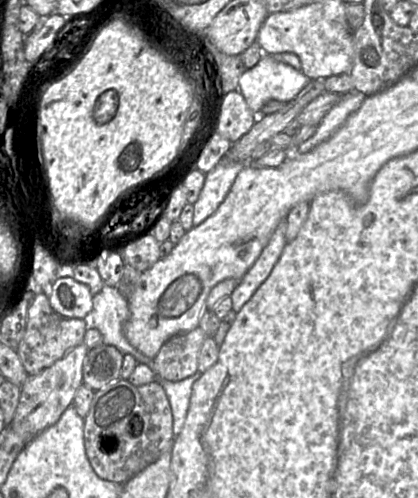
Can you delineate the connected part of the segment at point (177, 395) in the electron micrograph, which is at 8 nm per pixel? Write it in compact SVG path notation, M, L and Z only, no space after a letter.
M197 372L178 382L171 382L158 377L156 379L163 386L172 409L173 433L175 437L183 429L190 406L192 387L202 374L201 372Z

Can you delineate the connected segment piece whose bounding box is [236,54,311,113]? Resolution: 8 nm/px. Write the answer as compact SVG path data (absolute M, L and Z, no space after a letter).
M264 54L259 62L240 76L238 89L254 113L261 111L264 103L270 99L288 103L311 81L302 71L277 61L272 55Z

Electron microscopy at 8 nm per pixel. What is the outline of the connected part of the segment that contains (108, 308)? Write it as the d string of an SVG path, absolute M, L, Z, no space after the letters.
M104 284L102 289L93 295L93 309L89 321L98 329L103 337L103 343L115 346L123 355L133 355L138 363L152 367L153 361L134 348L123 333L123 326L130 317L127 298L116 286Z

